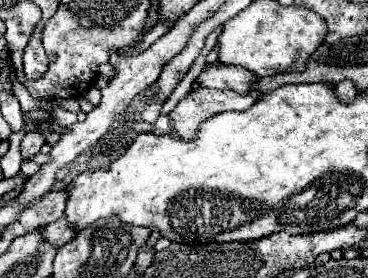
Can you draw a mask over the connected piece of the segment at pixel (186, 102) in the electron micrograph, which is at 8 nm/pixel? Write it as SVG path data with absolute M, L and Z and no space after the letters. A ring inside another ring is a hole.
M199 87L193 89L179 105L169 113L171 121L171 135L179 139L193 139L197 133L197 127L201 121L223 113L223 111L245 111L255 103L251 95L233 95L233 91L219 91L219 89L207 89Z

